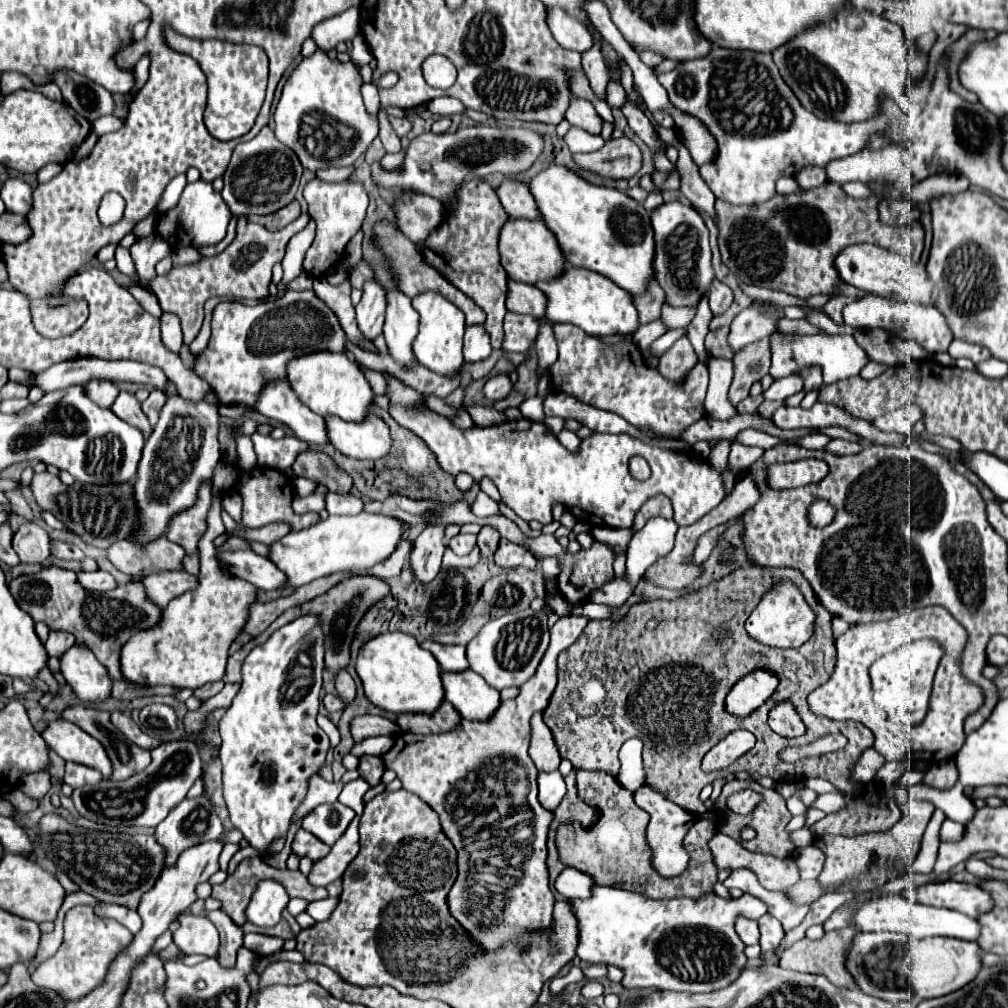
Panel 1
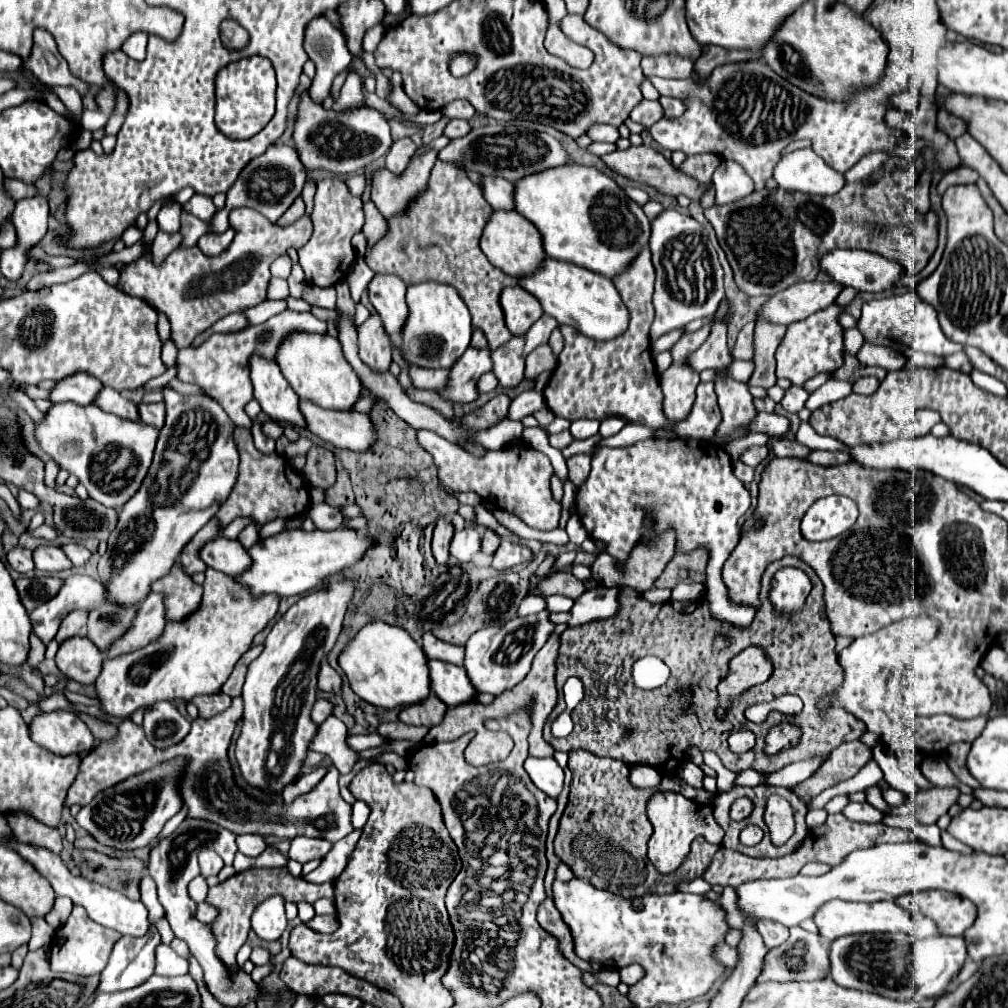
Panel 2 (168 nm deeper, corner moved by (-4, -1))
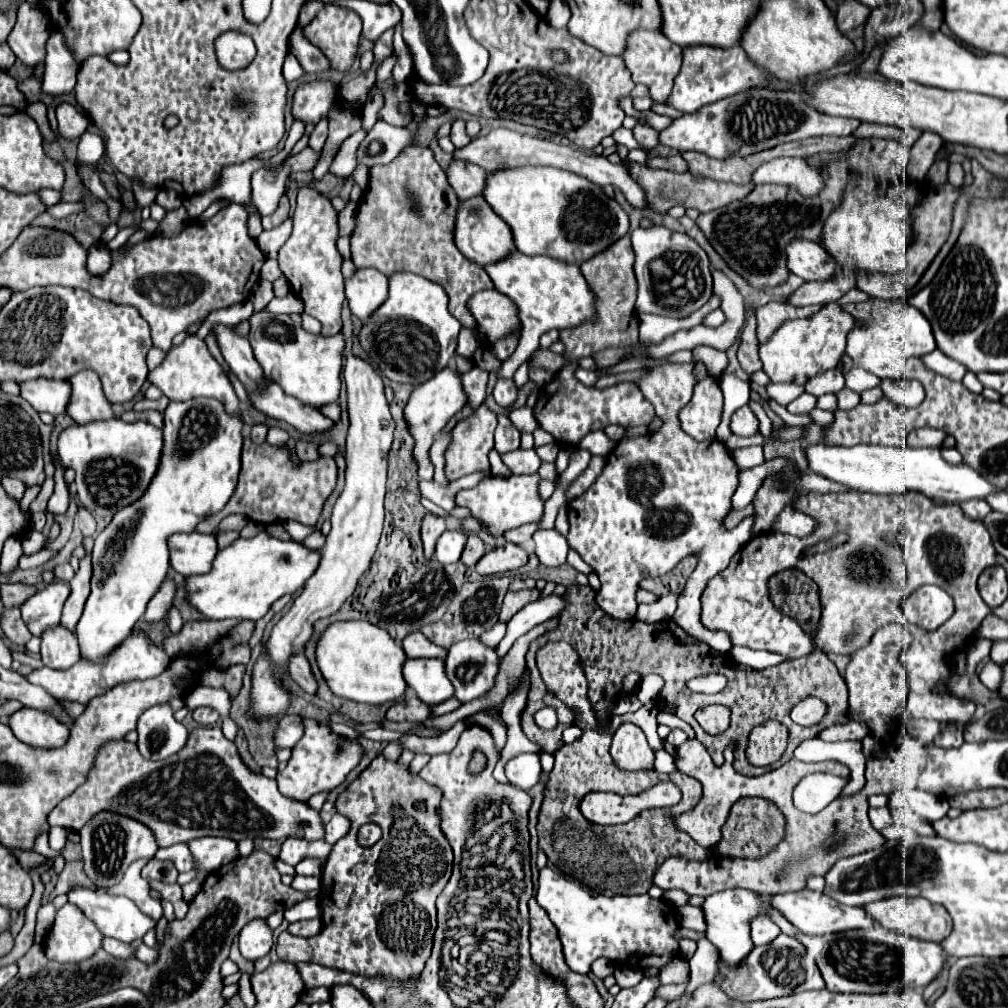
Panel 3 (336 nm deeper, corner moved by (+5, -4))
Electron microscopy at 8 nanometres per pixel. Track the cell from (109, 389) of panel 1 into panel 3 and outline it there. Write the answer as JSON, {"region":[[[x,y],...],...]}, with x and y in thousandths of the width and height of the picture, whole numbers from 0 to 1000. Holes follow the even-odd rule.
{"region":[[[36,375],[20,379],[20,393],[28,397],[38,409],[50,409],[54,413],[63,411],[67,401],[69,385],[65,377],[48,377]]]}

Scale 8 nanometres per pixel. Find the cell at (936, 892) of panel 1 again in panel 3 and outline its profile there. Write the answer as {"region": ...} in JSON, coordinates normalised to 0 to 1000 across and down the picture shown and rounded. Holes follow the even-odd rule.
{"region":[[[887,889],[881,893],[869,893],[863,897],[857,897],[857,903],[877,921],[887,923],[891,927],[907,929],[913,933],[923,935],[935,935],[944,925],[944,913],[938,905],[938,901],[933,901],[931,897],[925,897],[917,891],[903,891],[903,889]]]}

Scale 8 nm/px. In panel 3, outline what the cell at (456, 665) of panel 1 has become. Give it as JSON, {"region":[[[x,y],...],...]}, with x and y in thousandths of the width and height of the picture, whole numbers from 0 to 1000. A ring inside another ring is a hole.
{"region":[[[417,625],[407,627],[399,635],[399,643],[405,653],[440,653],[442,651],[442,645],[429,639]]]}

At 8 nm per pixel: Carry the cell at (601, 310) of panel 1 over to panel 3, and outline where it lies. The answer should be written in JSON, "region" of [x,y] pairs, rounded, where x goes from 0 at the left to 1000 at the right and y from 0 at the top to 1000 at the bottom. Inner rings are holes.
{"region":[[[508,248],[502,256],[480,264],[480,268],[488,276],[490,286],[510,300],[518,319],[516,341],[512,349],[496,363],[496,375],[508,375],[514,363],[526,357],[534,343],[532,339],[540,329],[548,325],[569,325],[579,317],[589,317],[589,294],[571,262],[556,260],[546,254],[520,254],[518,250]]]}

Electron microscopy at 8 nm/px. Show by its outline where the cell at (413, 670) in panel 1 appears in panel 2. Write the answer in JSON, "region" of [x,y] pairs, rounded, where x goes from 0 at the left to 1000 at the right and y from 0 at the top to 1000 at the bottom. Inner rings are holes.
{"region":[[[382,616],[362,620],[340,644],[336,660],[342,666],[348,684],[364,697],[380,703],[394,703],[420,695],[428,688],[426,654],[412,634],[398,622]]]}

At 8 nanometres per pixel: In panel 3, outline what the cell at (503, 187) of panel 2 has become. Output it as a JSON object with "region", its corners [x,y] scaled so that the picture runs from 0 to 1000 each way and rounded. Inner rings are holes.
{"region":[[[448,159],[442,169],[442,175],[456,198],[476,194],[480,190],[480,177],[484,177],[480,167],[460,159]]]}

